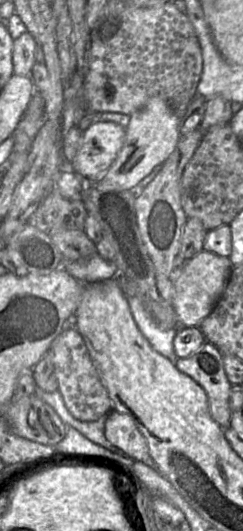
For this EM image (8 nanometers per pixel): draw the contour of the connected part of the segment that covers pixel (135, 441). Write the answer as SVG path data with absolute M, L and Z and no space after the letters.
M113 409L107 414L104 434L106 439L126 456L156 468L146 439L130 416Z

